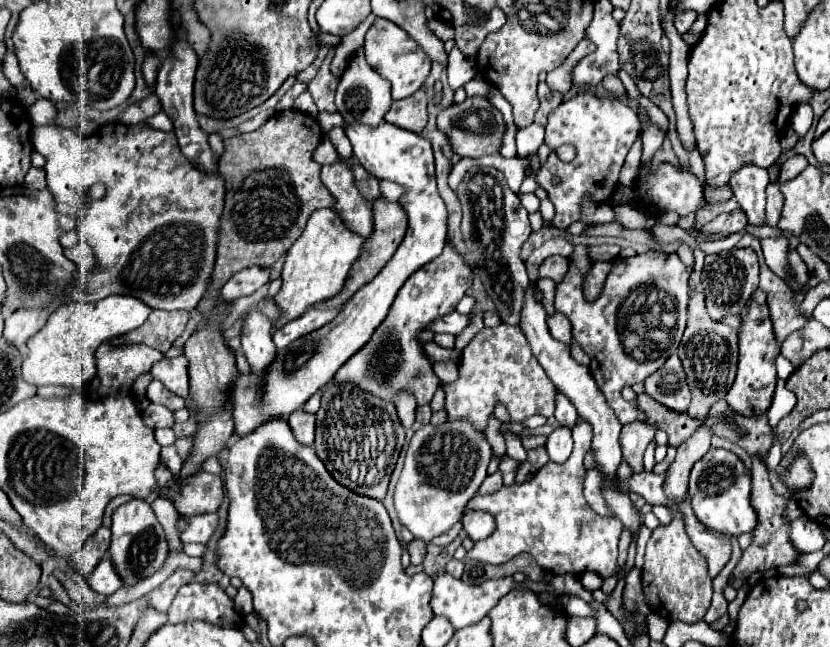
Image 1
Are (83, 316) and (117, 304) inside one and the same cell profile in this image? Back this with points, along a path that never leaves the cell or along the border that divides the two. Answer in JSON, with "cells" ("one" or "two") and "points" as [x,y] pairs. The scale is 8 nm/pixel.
{"cells":"one","points":[[102,312]]}

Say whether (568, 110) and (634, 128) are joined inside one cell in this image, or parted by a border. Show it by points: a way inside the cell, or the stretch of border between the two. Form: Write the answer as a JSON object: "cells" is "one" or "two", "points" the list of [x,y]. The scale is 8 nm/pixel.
{"cells":"one","points":[[583,119]]}

